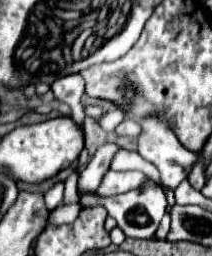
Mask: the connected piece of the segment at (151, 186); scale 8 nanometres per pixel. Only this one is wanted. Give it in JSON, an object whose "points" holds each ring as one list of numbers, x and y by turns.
{"points":[[149,180,143,188,131,190,111,198,81,198,83,206,101,204,107,208,109,216,117,220,117,226,127,238,153,238,155,230,167,210,165,192]]}

